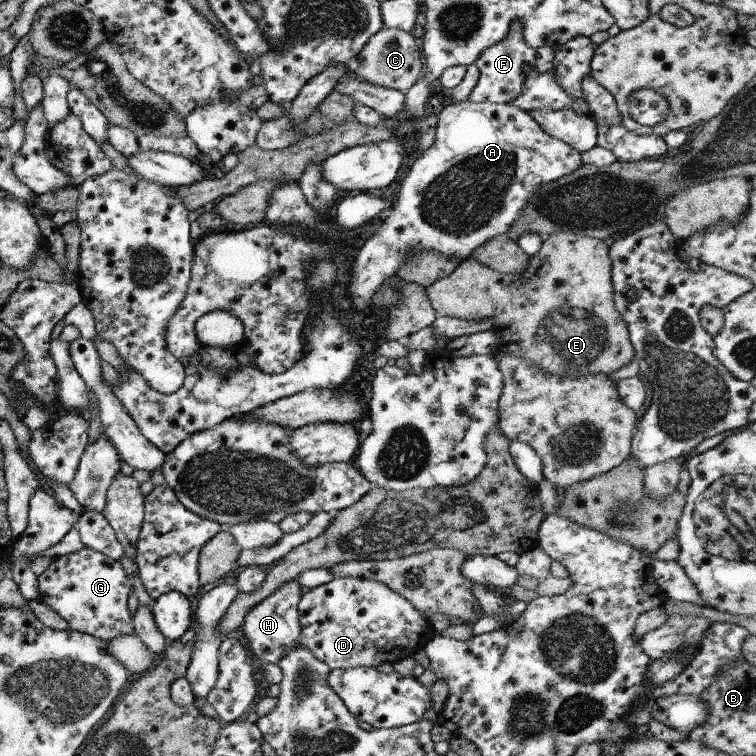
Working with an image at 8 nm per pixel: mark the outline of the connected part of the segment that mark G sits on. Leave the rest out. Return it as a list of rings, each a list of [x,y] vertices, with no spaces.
[[[84,548],[56,557],[37,577],[40,600],[58,612],[68,628],[105,641],[134,634],[134,616],[128,609],[133,582],[120,561]]]

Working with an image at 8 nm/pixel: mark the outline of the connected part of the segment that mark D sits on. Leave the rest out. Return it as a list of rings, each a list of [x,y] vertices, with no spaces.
[[[336,577],[326,584],[310,589],[299,602],[300,641],[325,662],[332,671],[350,667],[376,667],[384,662],[394,664],[404,657],[412,657],[421,647],[423,630],[428,626],[424,614],[401,594],[380,581]]]

